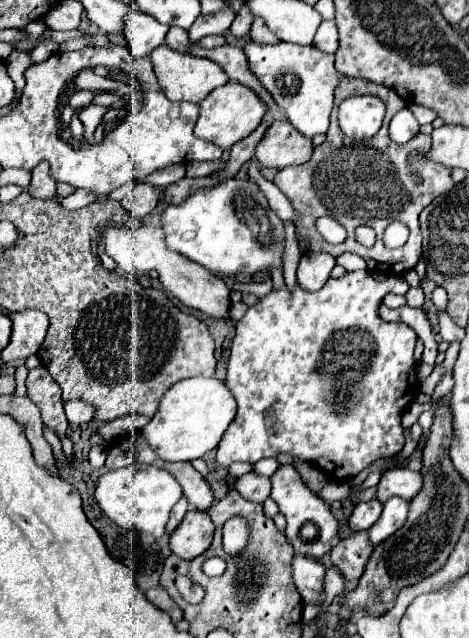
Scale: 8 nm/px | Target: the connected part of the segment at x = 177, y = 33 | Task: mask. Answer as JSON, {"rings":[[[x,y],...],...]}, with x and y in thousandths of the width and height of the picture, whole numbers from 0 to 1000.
{"rings":[[[367,41],[358,47],[358,56],[354,56],[354,69],[380,82],[401,82],[401,72],[409,69],[405,60],[401,60],[401,50],[392,44],[380,44],[380,41]]]}

